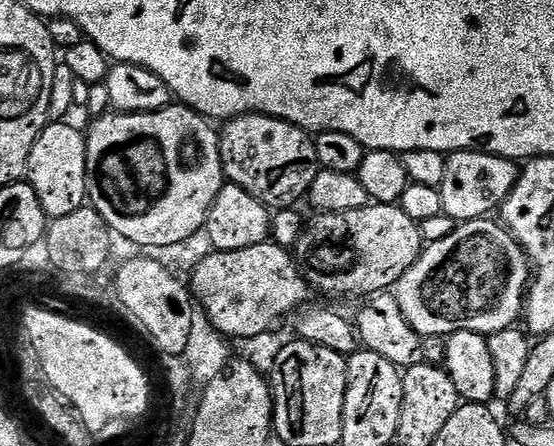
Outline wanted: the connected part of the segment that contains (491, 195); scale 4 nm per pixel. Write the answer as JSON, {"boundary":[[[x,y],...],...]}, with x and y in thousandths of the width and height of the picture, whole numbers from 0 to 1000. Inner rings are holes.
{"boundary":[[[834,334],[827,343],[807,345],[807,354],[805,392],[792,419],[796,473],[800,484],[825,500],[865,496],[894,480],[921,428],[928,428],[939,397],[933,363],[922,352]]]}

